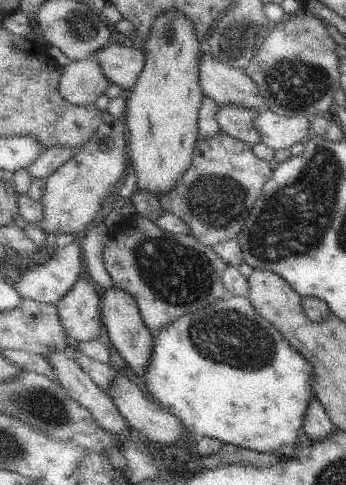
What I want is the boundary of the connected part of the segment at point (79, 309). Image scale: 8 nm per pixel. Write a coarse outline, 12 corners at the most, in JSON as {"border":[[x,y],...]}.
{"border":[[79,279],[56,304],[72,345],[105,329],[100,294]]}

